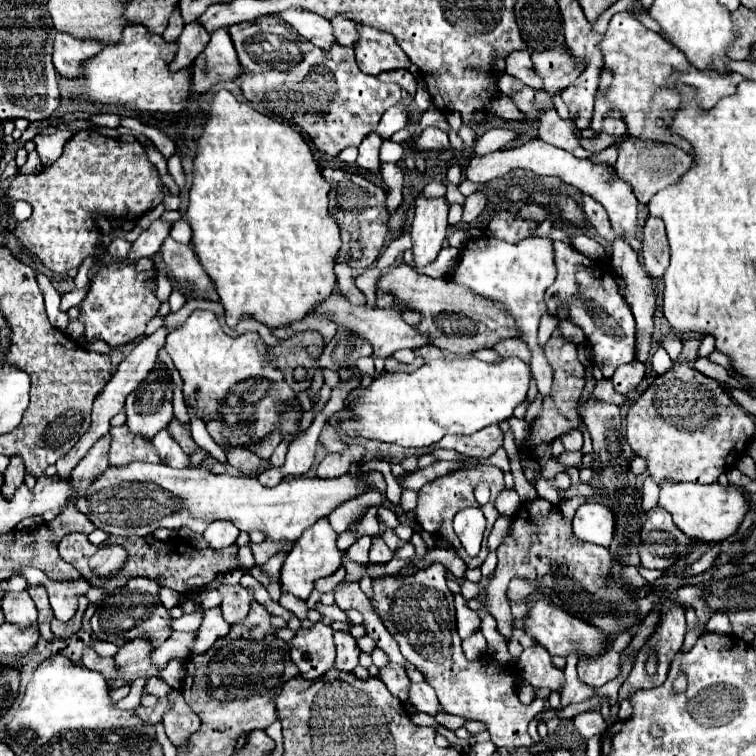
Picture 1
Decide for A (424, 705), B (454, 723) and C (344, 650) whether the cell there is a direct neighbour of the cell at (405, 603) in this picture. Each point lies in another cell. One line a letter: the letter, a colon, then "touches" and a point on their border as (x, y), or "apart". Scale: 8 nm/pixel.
A: touches (434, 691)
B: touches (457, 715)
C: apart

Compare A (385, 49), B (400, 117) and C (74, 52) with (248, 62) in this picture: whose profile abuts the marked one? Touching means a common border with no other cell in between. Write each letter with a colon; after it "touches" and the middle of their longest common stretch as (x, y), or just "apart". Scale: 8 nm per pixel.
A: touches (358, 66)
B: touches (383, 113)
C: apart

